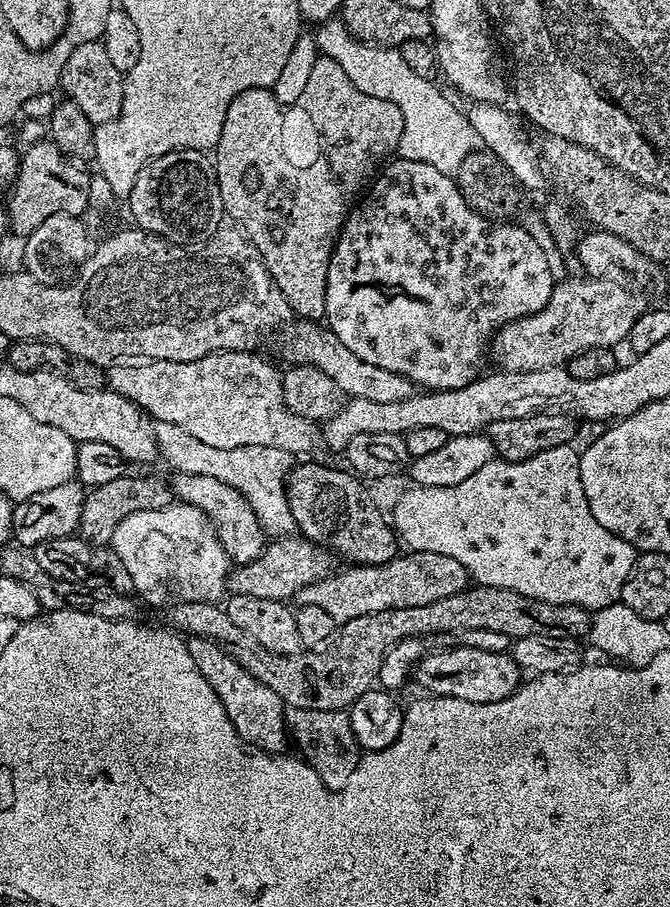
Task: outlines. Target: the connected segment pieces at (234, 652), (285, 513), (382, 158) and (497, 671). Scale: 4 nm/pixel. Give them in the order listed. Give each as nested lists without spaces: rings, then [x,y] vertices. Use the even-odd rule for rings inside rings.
[[[476,584],[465,588],[463,592],[452,594],[450,598],[430,602],[430,606],[378,610],[362,614],[362,618],[350,618],[327,646],[319,650],[301,650],[294,656],[266,650],[262,642],[257,642],[250,634],[246,634],[246,630],[241,630],[228,611],[216,602],[174,604],[167,609],[166,615],[173,624],[169,625],[177,633],[185,637],[206,638],[216,643],[254,678],[274,690],[288,708],[338,711],[351,708],[357,696],[373,691],[382,662],[390,649],[408,641],[416,642],[419,636],[495,630],[516,640],[530,634],[546,634],[546,638],[569,636],[571,640],[580,640],[589,635],[593,613],[577,604],[542,602],[538,598],[526,598],[526,594],[518,594],[512,588]],[[352,636],[356,639],[356,652],[352,649]]]
[[[157,420],[153,423],[157,451],[175,472],[209,475],[238,489],[250,502],[254,514],[269,537],[279,538],[297,531],[294,514],[288,505],[287,479],[294,467],[294,456],[286,450],[270,446],[240,446],[220,450],[201,442],[176,423]]]
[[[323,54],[317,55],[314,71],[310,73],[306,87],[303,88],[302,95],[298,97],[298,102],[293,104],[278,102],[278,98],[272,93],[271,88],[242,90],[242,94],[238,94],[238,98],[234,98],[234,102],[230,102],[230,106],[226,110],[226,122],[222,122],[222,134],[214,149],[216,181],[218,190],[222,194],[224,215],[229,221],[237,220],[237,222],[232,222],[239,225],[244,235],[248,237],[248,241],[258,250],[266,270],[270,270],[272,281],[276,283],[278,290],[282,290],[282,298],[286,298],[286,302],[300,320],[320,322],[325,319],[328,267],[332,252],[336,248],[336,240],[340,236],[340,230],[343,228],[345,220],[348,219],[348,213],[354,207],[354,201],[365,191],[366,185],[373,179],[374,173],[399,149],[403,129],[402,110],[398,110],[398,106],[394,106],[394,102],[390,102],[386,98],[362,94],[362,90],[358,90],[358,86],[354,86],[354,82],[350,82],[346,70],[342,70],[342,66],[338,66],[338,62],[334,62],[334,58]]]
[[[465,644],[455,647],[444,648],[441,652],[432,652],[429,656],[419,657],[414,668],[414,680],[416,676],[417,682],[428,691],[425,693],[436,698],[489,704],[510,700],[515,692],[519,692],[522,670],[518,662],[514,662],[511,654],[478,650]]]

